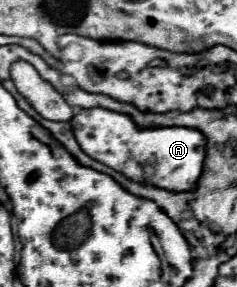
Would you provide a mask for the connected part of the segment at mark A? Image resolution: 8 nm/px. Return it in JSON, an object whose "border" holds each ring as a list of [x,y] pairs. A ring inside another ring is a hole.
{"border":[[[80,109],[72,117],[72,129],[82,151],[120,171],[132,181],[150,183],[170,191],[188,191],[196,187],[196,181],[202,173],[204,161],[204,135],[196,129],[186,127],[164,127],[164,129],[136,129],[132,119],[122,113],[108,109]]]}

